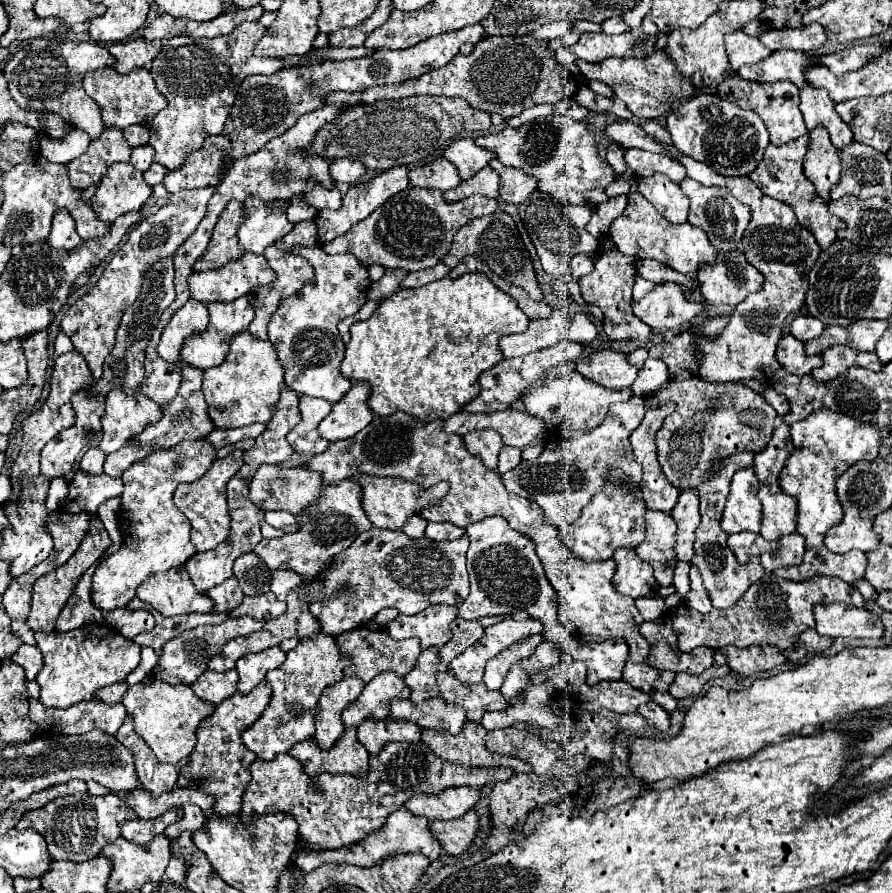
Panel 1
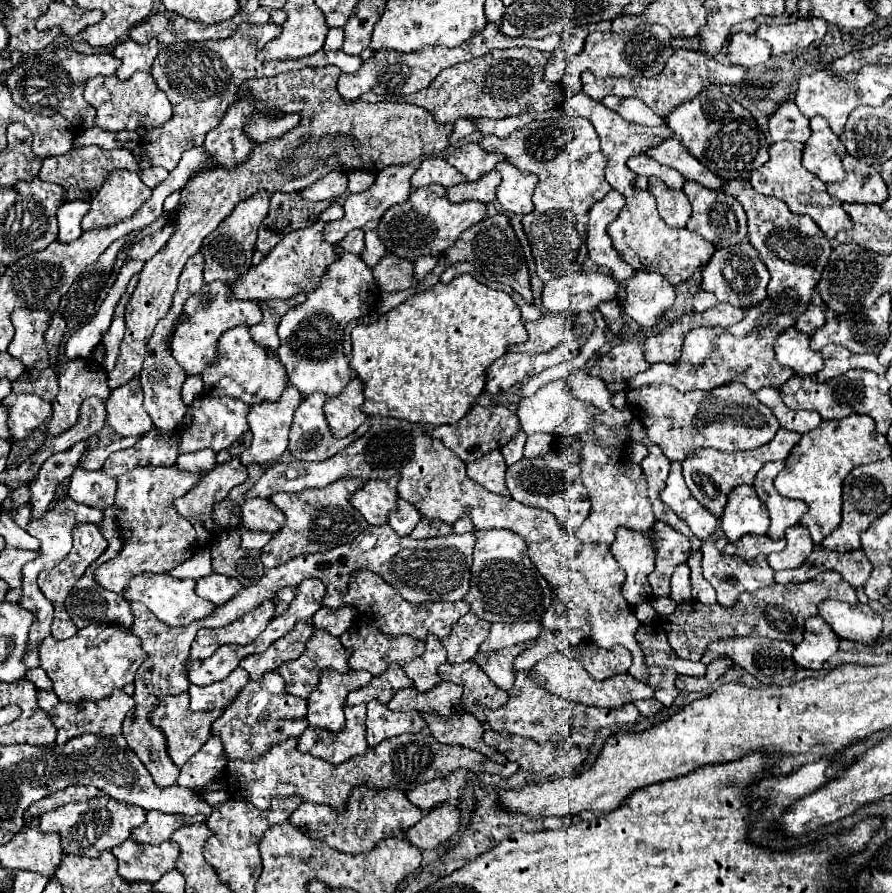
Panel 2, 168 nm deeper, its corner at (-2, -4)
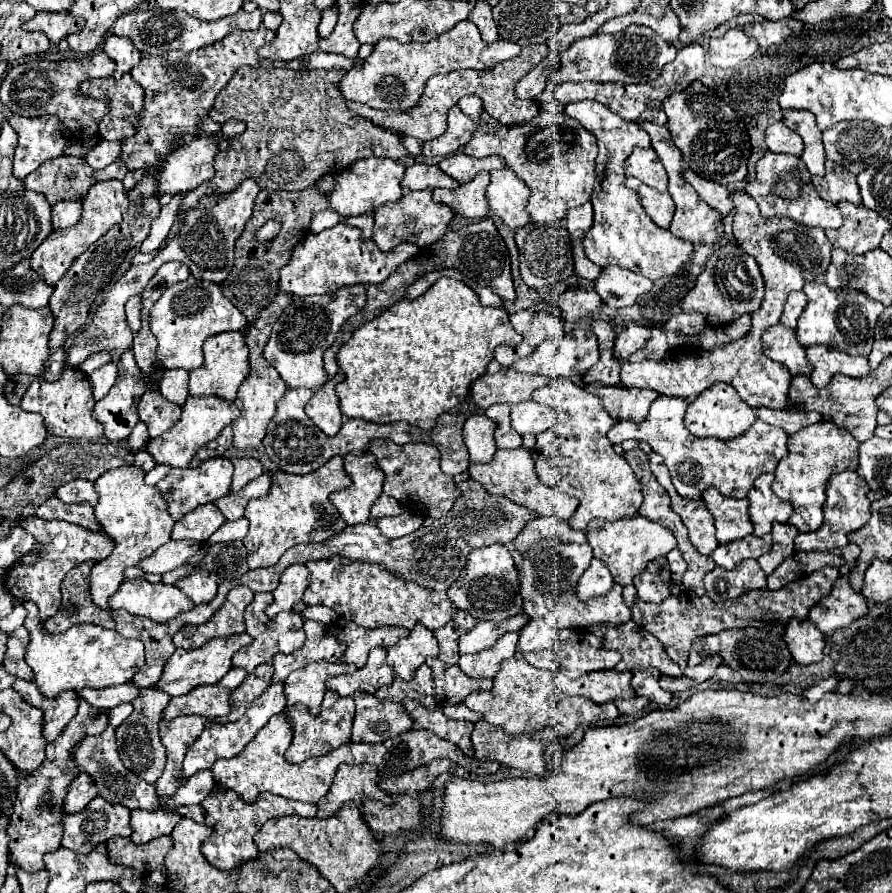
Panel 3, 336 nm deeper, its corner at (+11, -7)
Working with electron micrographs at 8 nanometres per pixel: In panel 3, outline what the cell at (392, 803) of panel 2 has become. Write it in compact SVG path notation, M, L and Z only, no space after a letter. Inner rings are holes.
M340 764L334 784L328 794L318 802L318 818L332 816L342 802L362 804L362 800L382 800L392 804L392 798L378 784L378 770L374 764Z

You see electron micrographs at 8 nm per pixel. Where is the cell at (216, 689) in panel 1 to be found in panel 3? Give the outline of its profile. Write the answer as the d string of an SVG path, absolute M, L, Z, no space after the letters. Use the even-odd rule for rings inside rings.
M232 668L218 684L200 686L184 696L172 698L164 708L162 718L172 720L178 716L196 714L214 720L218 716L226 716L230 712L230 692L238 688L246 676L248 672L244 668Z

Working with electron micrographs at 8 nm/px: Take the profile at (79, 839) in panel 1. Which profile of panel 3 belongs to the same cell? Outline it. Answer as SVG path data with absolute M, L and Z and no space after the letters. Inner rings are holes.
M96 796L82 812L68 814L62 822L62 846L78 854L88 854L110 838L132 834L130 810L120 804L110 804L100 796Z

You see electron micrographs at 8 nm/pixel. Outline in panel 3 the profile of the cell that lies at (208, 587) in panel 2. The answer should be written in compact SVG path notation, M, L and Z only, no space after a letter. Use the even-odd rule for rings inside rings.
M196 568L192 570L188 576L184 576L182 580L178 580L178 588L194 602L210 602L214 596L216 596L216 588L218 588L218 582L216 582L216 574L208 572L208 570L202 570L202 568Z

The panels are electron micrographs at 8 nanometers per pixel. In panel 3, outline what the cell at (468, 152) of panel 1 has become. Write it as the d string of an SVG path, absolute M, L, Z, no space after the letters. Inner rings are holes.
M456 152L456 154L446 156L438 166L442 168L442 172L446 172L448 176L452 176L460 184L466 184L466 182L470 182L480 172L506 168L506 162L500 156L472 158L472 156L466 156L464 152Z

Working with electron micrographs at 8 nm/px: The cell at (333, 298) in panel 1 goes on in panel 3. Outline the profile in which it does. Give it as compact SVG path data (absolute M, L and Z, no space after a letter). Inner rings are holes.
M362 284L354 288L340 288L338 292L326 296L294 298L292 304L276 320L270 340L264 348L264 358L278 370L288 388L298 386L312 390L320 388L320 384L326 384L328 380L322 362L326 348L336 340L336 334L342 328L342 324L352 314L356 314L364 304L366 304L366 288Z

